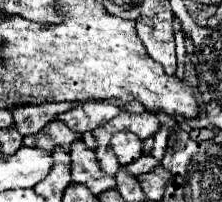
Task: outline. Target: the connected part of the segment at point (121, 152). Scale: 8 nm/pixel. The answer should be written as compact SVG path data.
M121 130L111 136L109 144L111 144L121 166L127 166L141 156L141 140L137 136L133 136L133 132Z

